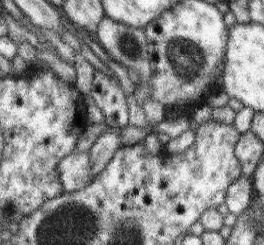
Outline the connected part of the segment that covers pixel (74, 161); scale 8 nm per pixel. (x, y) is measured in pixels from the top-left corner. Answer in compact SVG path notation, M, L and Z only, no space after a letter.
M90 150L72 152L70 156L62 158L58 162L58 174L60 174L60 184L62 184L64 192L78 192L78 190L86 188L94 180Z

